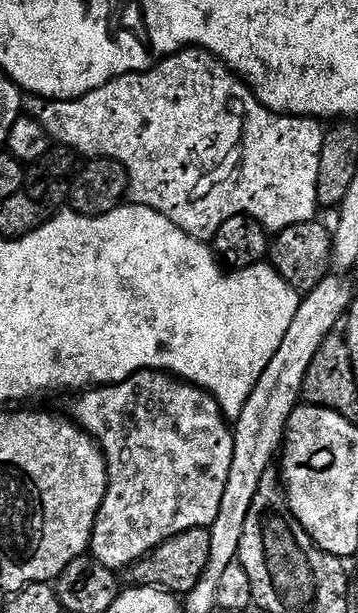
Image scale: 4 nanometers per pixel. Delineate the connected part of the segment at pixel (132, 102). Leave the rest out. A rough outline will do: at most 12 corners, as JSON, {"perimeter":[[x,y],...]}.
{"perimeter":[[208,50],[64,102],[52,143],[127,169],[200,240],[320,209],[324,127]]}

